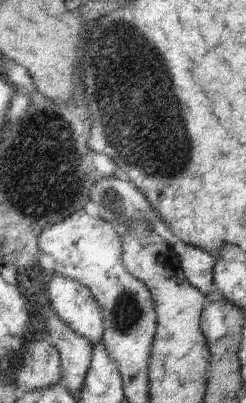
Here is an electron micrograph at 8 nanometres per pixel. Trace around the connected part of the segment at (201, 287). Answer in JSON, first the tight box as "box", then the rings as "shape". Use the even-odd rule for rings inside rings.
{"box":[170,239,214,296],"shape":[[[180,239],[170,247],[175,252],[184,278],[197,288],[198,292],[208,296],[210,291],[207,291],[207,287],[212,284],[214,257],[205,250],[184,244]]]}

